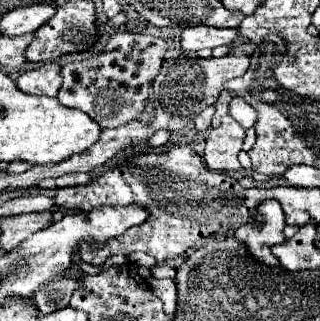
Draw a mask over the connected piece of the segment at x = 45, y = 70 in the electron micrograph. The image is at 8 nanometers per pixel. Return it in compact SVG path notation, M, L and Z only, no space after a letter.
M45 63L37 69L25 71L17 79L17 87L29 95L57 97L57 91L61 87L61 65L59 63Z

